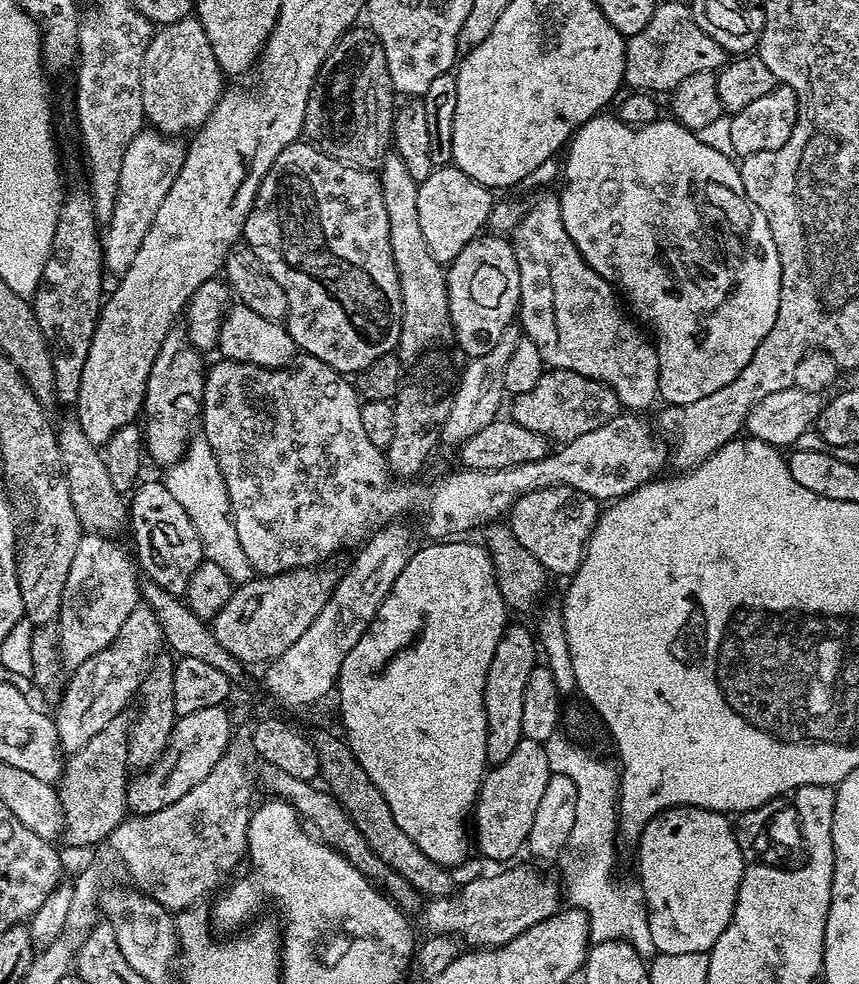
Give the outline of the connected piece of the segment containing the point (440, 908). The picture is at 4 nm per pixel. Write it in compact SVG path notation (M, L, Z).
M508 866L505 872L496 872L493 876L480 876L477 880L472 880L469 884L464 884L461 886L459 885L458 891L450 896L446 896L443 898L432 898L427 901L424 913L420 916L420 924L422 927L425 928L425 933L428 934L451 934L453 937L459 938L461 936L462 939L465 940L465 945L468 946L495 946L497 944L505 944L506 942L510 942L515 936L518 934L522 934L528 929L530 926L534 926L538 922L542 922L543 920L548 920L556 911L561 907L560 904L560 896L562 900L562 888L560 888L556 884L543 884L540 881L540 876L538 873L535 872L532 868L512 868L516 866Z

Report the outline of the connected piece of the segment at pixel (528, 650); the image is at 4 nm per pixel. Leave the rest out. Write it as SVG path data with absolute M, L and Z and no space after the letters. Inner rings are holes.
M515 622L504 629L502 638L494 650L494 658L490 662L490 670L486 674L486 690L484 705L486 706L486 758L489 765L501 764L510 758L514 746L524 739L522 734L522 701L526 691L526 678L530 678L530 670L538 663L538 640L528 628Z

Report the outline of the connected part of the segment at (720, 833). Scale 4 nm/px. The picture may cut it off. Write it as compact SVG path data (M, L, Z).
M665 808L648 821L643 830L639 856L638 885L643 892L643 900L648 905L650 935L657 953L670 955L711 952L714 942L722 938L722 930L730 926L746 863L742 850L738 850L733 821L723 812L705 808Z

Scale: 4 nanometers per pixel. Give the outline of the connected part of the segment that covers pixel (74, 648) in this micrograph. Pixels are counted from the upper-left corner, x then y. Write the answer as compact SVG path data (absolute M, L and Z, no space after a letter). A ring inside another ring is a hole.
M99 534L81 535L78 554L74 554L74 562L70 562L66 590L62 590L59 623L60 658L69 669L75 670L79 664L86 662L86 658L110 646L122 622L126 622L126 618L130 618L132 611L141 603L141 581L136 580L137 565L129 549L127 552L116 542Z

